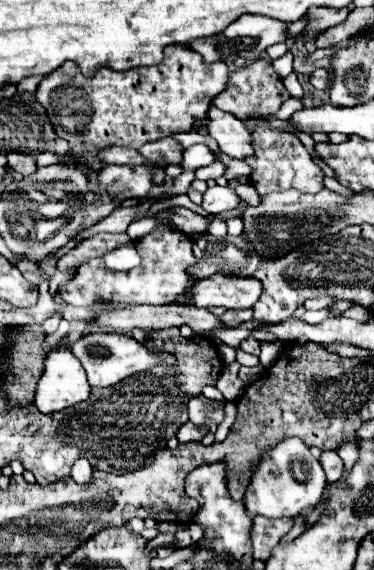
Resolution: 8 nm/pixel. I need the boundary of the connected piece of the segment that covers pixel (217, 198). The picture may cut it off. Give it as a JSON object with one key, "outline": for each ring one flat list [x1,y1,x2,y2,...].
{"outline":[[209,187,203,195,203,209,209,213,223,213,223,211,233,211,241,205,239,195,231,187]]}

